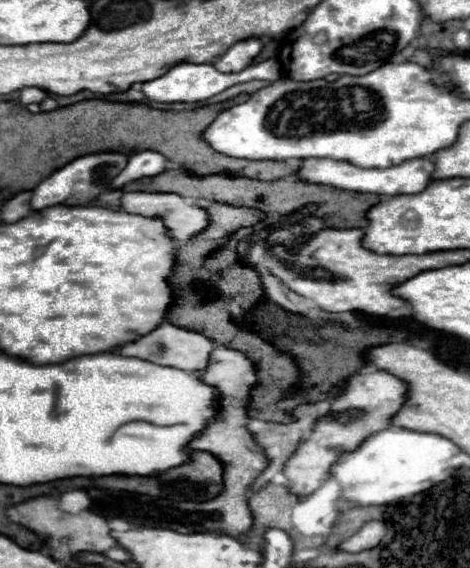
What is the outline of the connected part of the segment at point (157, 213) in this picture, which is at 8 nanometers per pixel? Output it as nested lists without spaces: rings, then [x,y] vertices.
[[[127,192],[121,196],[121,210],[147,218],[161,218],[169,238],[179,244],[187,244],[193,234],[201,232],[209,224],[207,212],[201,204],[177,194]]]

